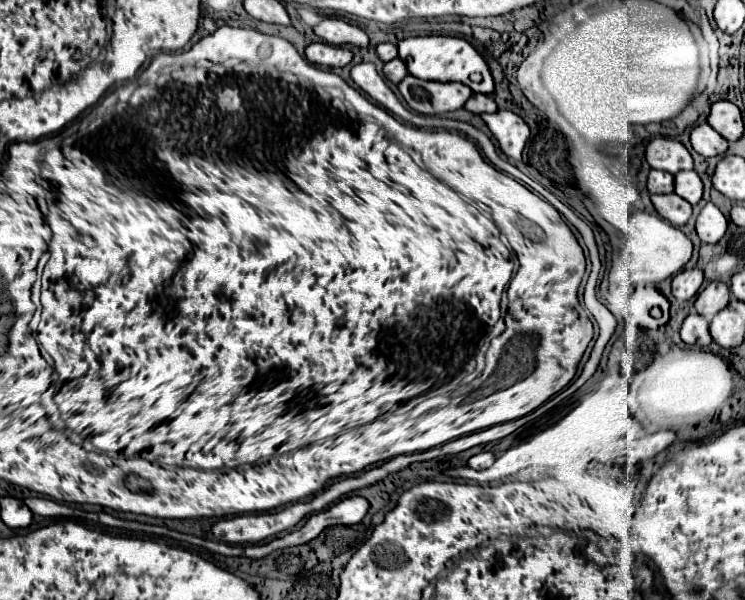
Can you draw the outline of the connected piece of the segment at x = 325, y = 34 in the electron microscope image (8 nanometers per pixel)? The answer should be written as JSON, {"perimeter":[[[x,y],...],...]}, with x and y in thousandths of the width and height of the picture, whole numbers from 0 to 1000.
{"perimeter":[[[434,32],[420,48],[434,68],[444,75],[477,75],[477,78],[495,78],[495,62],[487,48],[460,35],[460,32]]]}

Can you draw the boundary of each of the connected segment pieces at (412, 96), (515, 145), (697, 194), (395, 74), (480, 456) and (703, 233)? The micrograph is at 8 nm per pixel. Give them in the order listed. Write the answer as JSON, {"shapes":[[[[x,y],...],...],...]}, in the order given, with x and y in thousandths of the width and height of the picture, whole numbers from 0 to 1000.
{"shapes":[[[[546,125],[536,138],[546,175],[565,192],[595,192],[619,182],[635,152],[621,138],[587,138]]],[[[667,185],[667,188],[648,188],[646,192],[654,212],[659,215],[662,228],[670,235],[672,252],[686,268],[699,268],[705,238],[710,232],[707,205],[689,185]]],[[[911,285],[906,292],[906,322],[922,332],[928,342],[938,338],[944,325],[944,305],[933,285]]],[[[533,95],[533,98],[525,98],[522,105],[517,105],[514,122],[525,138],[536,138],[546,125],[546,108]]],[[[651,752],[651,755],[640,755],[640,758],[635,758],[630,768],[627,768],[627,778],[632,778],[632,782],[654,782],[659,772],[662,772],[662,755],[656,755],[656,752]]],[[[949,338],[936,362],[936,392],[944,405],[962,405],[976,385],[973,358],[957,342]]]]}

